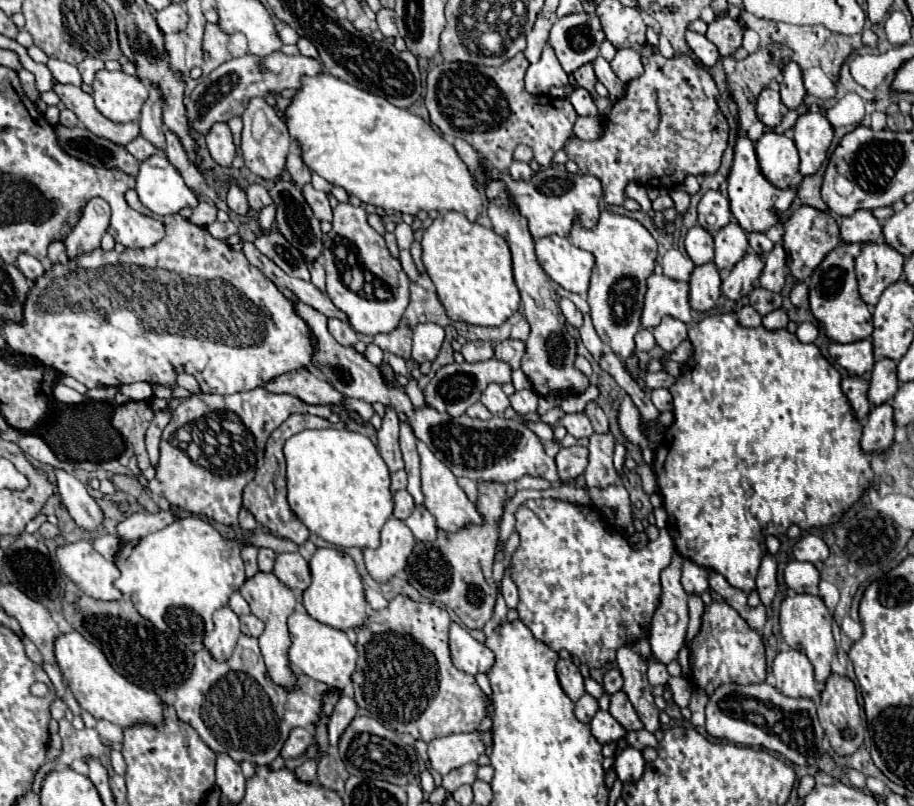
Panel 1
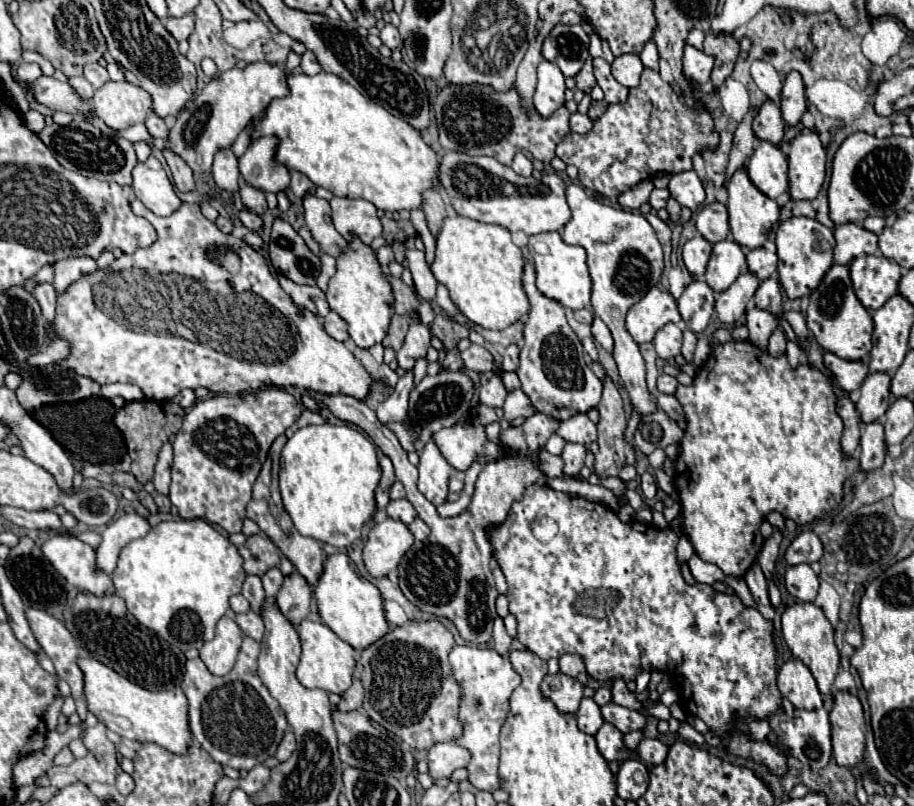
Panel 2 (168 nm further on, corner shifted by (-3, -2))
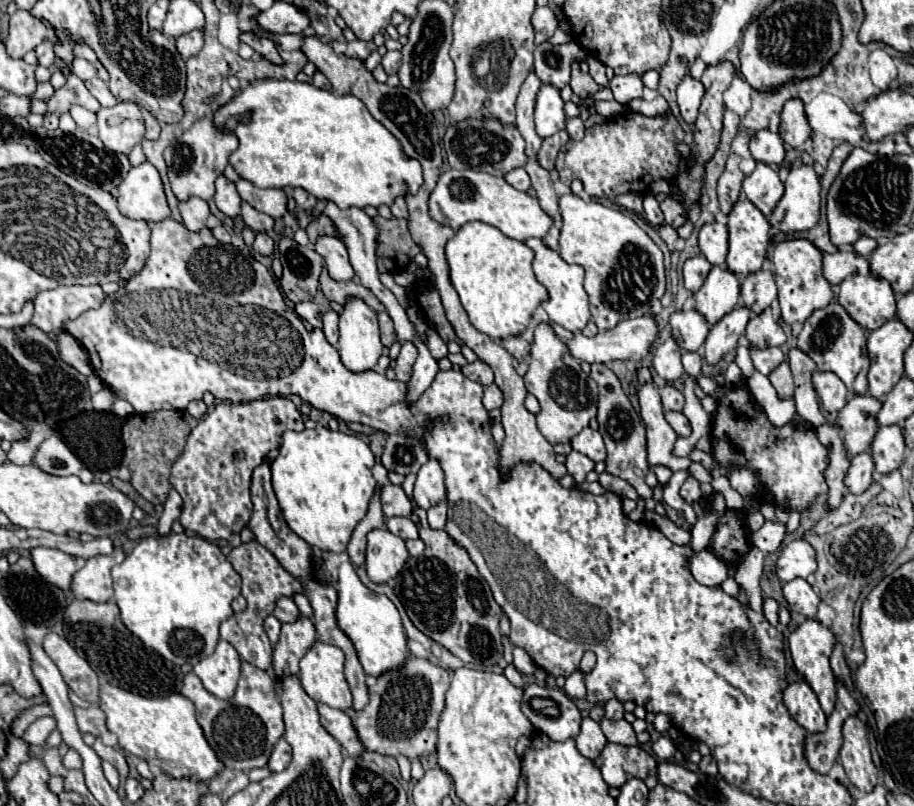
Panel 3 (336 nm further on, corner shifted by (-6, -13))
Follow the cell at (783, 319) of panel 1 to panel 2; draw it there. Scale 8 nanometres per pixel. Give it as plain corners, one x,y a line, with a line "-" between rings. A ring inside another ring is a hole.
777,327
773,333
771,333
771,337
769,337
769,347
767,347
767,351
771,353
771,355
781,355
783,351
785,351
785,333
783,333
783,329
781,327

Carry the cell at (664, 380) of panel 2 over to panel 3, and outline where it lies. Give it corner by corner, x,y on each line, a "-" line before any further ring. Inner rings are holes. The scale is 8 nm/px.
666,384
664,388
660,388
660,396
662,396
662,406
664,410
682,410
684,408
684,396
676,386

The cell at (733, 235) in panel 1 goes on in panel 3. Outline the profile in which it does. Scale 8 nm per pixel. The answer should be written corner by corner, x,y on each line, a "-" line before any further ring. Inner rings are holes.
714,266
704,280
704,286
696,292
696,312
700,312
712,326
724,314
732,312
740,304
740,286
736,274

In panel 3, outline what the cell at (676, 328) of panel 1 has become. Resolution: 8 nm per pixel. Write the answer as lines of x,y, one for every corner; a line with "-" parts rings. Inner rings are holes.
668,338
666,342
656,346
652,366
658,372
658,376
664,378
666,382
674,382
684,374
684,368
680,362
680,346
674,342
674,338

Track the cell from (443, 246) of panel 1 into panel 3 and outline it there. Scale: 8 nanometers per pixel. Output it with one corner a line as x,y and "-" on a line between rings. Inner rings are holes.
468,222
464,224
454,238
448,240
446,244
446,258
450,266
450,280
462,300
464,310
468,312
470,324
480,330
482,334
488,334
490,338
508,338
508,336
520,336
530,320
534,310
548,300
546,288
536,280
536,274
532,270
532,250
518,240
506,238
498,228
484,224
484,222

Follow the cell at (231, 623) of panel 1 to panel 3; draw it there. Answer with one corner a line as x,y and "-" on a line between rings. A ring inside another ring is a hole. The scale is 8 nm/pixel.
220,640
214,654
202,658
194,666
194,674
210,694
228,700
236,692
236,682
240,678
240,656
232,644

